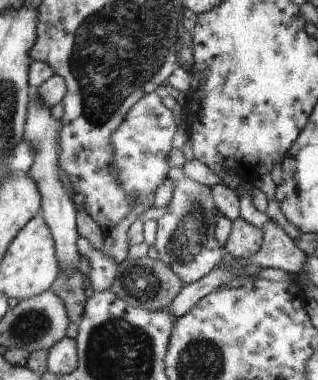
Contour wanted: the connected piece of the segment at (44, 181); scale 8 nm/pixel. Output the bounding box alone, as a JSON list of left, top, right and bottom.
[22,94,80,271]

